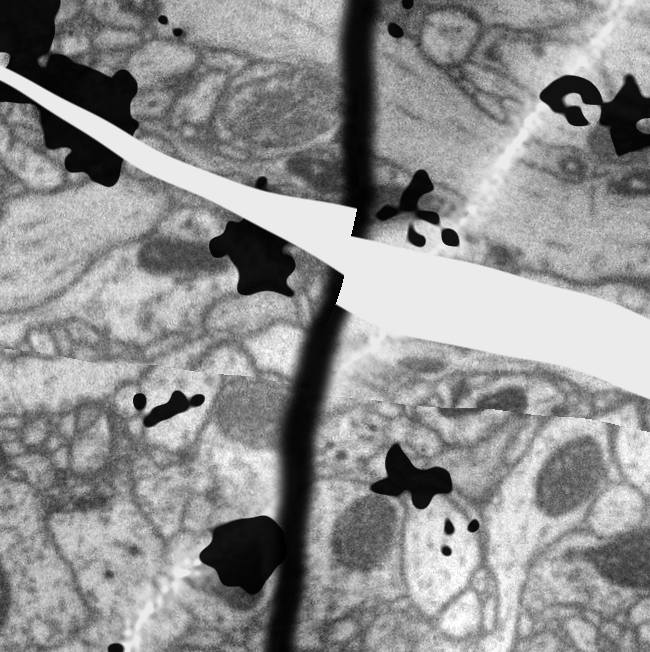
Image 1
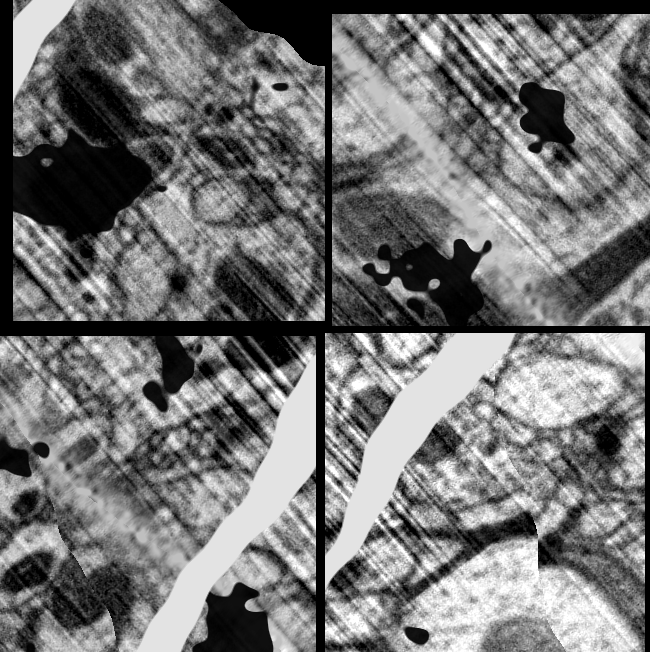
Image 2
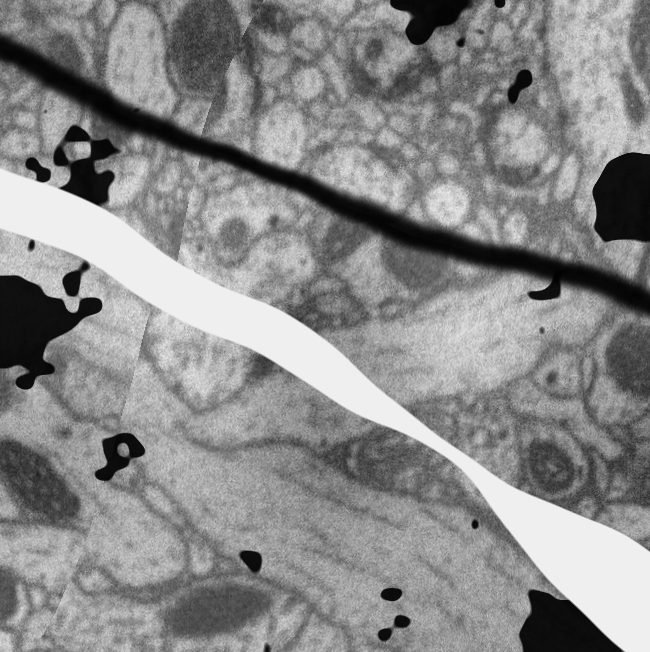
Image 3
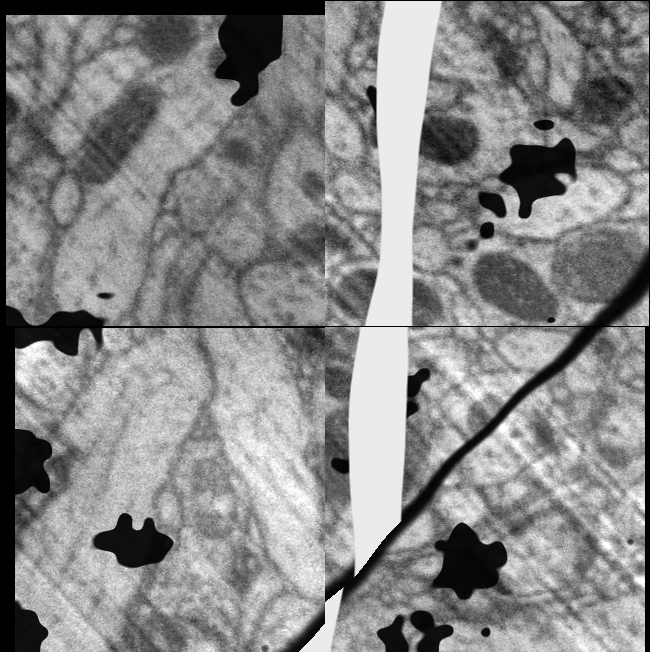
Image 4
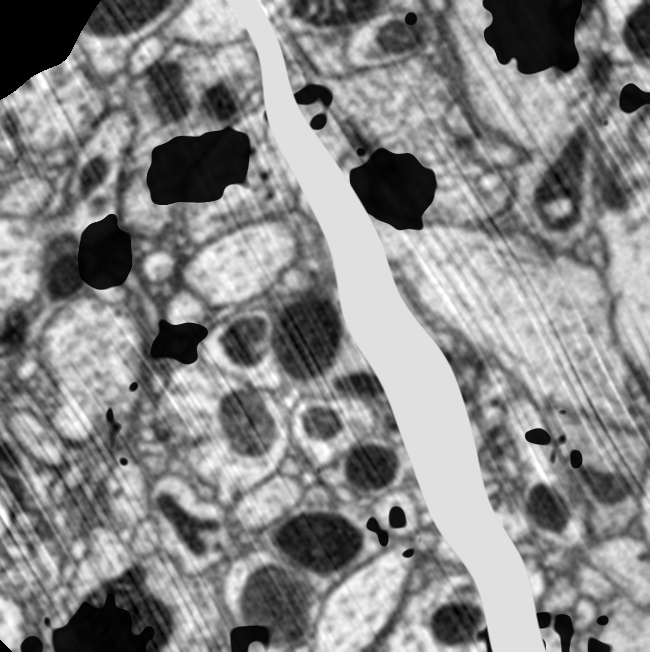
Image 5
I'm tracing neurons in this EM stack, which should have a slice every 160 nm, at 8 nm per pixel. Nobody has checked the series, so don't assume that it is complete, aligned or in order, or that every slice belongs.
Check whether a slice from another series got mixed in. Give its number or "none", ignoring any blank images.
2

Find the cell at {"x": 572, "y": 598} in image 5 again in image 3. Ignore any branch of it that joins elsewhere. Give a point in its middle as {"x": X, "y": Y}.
{"x": 60, "y": 105}

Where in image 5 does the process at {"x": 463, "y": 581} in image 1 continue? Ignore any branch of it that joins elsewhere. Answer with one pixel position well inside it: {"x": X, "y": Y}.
{"x": 355, "y": 611}

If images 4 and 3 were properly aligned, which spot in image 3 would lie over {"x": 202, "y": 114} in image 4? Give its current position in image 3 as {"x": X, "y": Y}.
{"x": 19, "y": 395}

